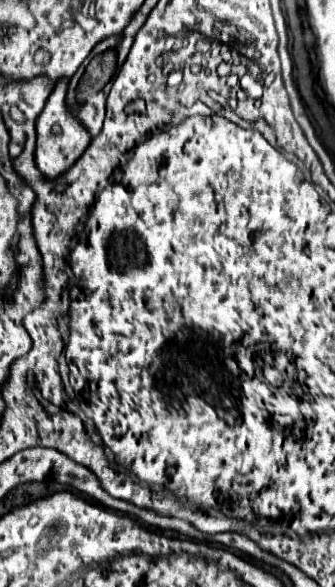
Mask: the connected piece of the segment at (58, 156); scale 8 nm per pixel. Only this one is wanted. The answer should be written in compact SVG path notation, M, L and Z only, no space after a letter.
M58 82L58 86L54 86L52 94L46 100L44 110L36 120L36 130L38 130L36 168L42 172L46 180L56 180L62 172L68 172L90 144L90 138L86 138L86 130L82 130L82 126L78 126L78 122L74 122L74 118L66 114L64 96L66 96L66 82Z

